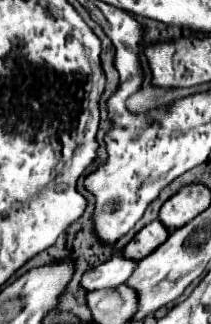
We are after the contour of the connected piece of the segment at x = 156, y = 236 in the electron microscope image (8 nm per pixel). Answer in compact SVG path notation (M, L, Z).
M154 221L134 235L134 239L124 247L122 255L128 259L144 259L156 247L160 247L166 239L168 239L168 231L164 229L164 225Z

